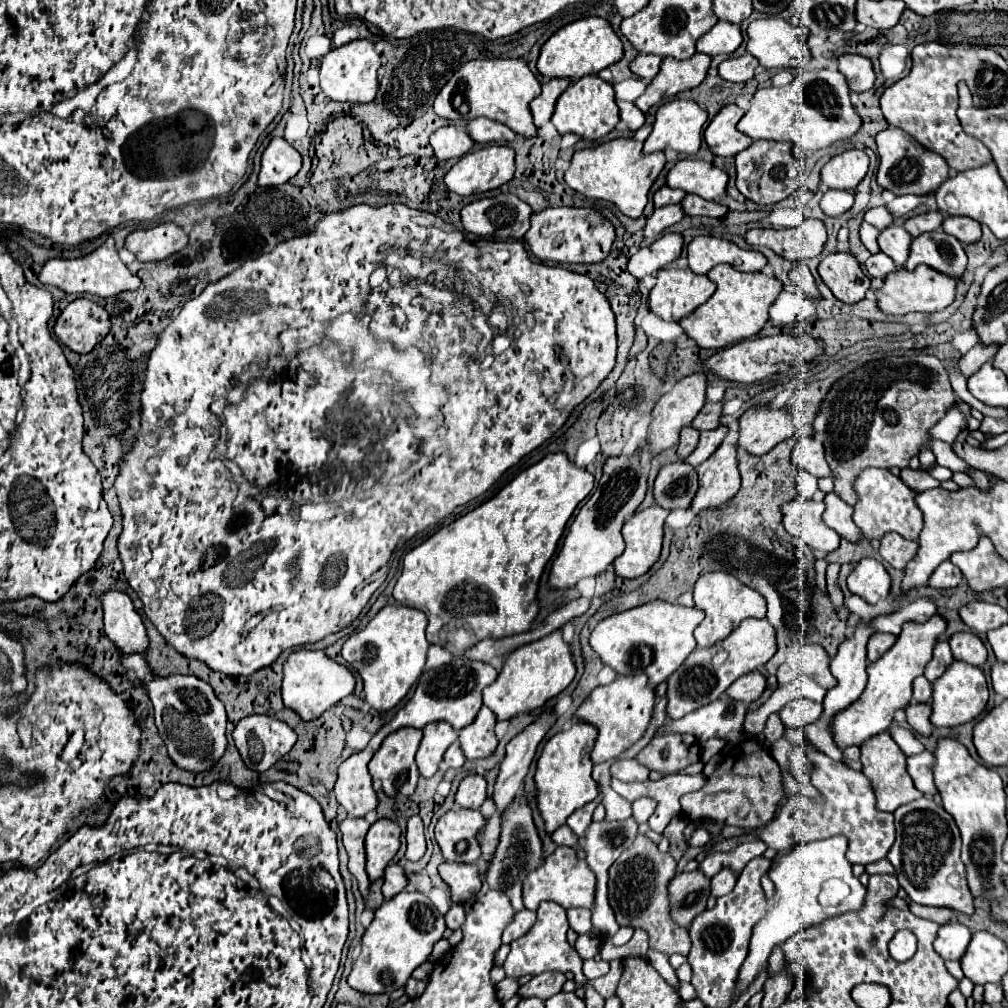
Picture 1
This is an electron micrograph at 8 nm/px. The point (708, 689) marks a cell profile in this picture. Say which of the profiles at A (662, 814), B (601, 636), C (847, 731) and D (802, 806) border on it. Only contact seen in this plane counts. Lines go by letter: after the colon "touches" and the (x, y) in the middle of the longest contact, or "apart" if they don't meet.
A: apart
B: touches (681, 664)
C: apart
D: apart

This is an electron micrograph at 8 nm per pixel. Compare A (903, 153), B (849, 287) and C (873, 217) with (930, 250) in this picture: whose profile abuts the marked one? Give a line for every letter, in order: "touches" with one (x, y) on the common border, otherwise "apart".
A: apart
B: apart
C: apart

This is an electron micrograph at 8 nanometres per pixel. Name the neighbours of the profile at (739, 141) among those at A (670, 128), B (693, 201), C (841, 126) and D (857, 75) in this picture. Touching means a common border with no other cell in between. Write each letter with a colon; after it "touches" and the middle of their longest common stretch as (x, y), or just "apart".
A: touches (703, 130)
B: apart
C: touches (741, 131)
D: apart

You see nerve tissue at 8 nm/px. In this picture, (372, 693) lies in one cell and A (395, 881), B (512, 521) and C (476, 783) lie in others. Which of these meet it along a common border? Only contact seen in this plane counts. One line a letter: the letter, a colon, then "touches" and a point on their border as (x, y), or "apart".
A: apart
B: touches (422, 612)
C: apart

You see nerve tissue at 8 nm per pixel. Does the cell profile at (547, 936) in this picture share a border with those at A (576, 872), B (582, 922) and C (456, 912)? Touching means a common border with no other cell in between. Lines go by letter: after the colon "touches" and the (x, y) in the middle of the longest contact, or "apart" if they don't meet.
A: touches (551, 901)
B: touches (567, 918)
C: apart

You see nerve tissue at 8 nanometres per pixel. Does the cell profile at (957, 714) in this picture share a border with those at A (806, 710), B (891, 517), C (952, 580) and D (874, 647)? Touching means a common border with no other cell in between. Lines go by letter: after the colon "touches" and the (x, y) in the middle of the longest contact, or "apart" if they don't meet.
A: apart
B: apart
C: apart
D: apart

